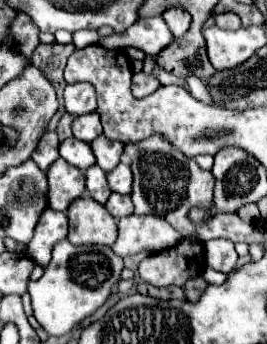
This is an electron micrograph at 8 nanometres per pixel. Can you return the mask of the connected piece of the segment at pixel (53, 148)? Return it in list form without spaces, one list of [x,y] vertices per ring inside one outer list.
[[[46,132],[46,134],[42,136],[38,148],[36,148],[34,154],[32,154],[32,160],[40,166],[40,170],[48,170],[48,166],[50,166],[56,158],[60,158],[60,154],[58,154],[58,144],[60,144],[60,140],[58,140],[56,132]]]

